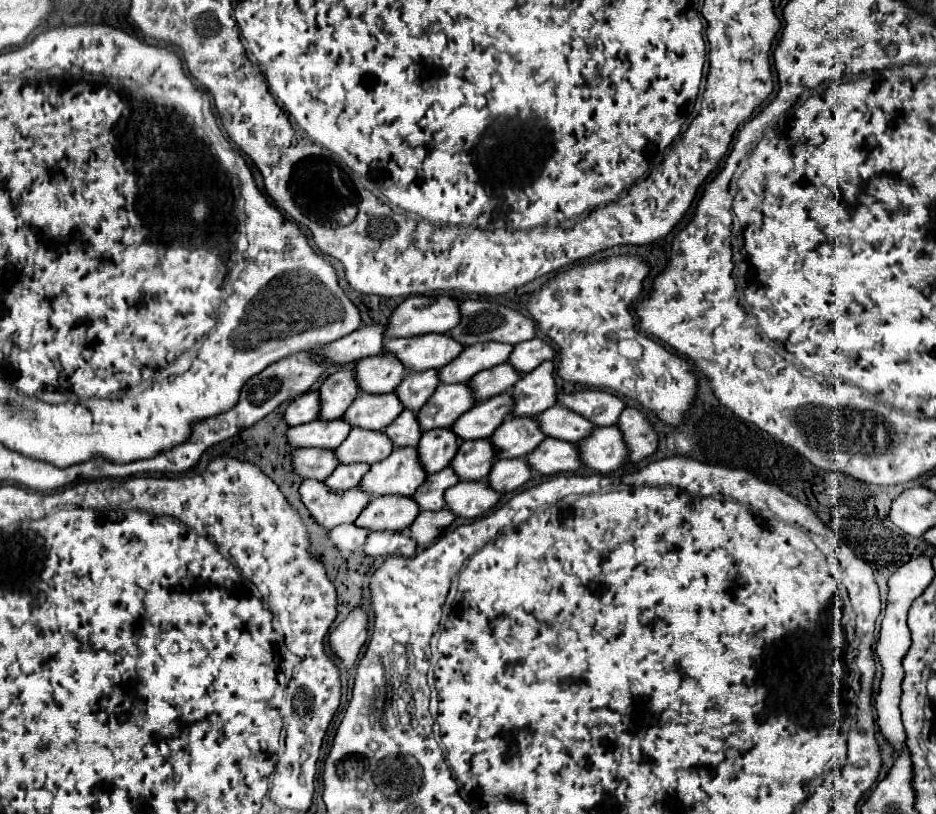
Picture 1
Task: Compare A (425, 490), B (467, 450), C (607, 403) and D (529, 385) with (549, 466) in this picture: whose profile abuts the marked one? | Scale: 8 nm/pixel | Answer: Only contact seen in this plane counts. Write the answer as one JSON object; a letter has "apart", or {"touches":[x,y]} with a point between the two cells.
{"A":"apart","B":"apart","C":"apart","D":"apart"}

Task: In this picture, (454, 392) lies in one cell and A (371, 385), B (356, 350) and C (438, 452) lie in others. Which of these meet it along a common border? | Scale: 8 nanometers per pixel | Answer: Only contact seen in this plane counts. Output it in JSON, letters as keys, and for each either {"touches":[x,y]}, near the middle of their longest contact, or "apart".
{"A":"apart","B":"apart","C":{"touches":[437,428]}}

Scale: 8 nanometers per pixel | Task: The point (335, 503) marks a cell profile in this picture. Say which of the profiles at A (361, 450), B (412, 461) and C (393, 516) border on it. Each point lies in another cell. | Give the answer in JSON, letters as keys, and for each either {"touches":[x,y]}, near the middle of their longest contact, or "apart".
{"A":"apart","B":{"touches":[365,491]},"C":{"touches":[363,509]}}

